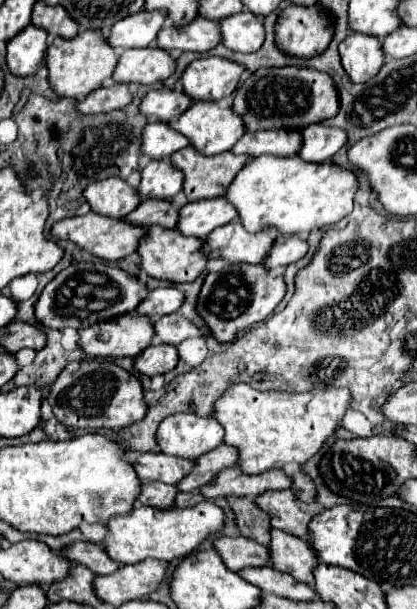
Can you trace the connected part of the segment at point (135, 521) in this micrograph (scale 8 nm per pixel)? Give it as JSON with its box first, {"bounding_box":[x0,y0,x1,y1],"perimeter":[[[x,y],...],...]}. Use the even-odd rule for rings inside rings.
{"bounding_box":[104,500,226,564],"perimeter":[[[204,500],[192,508],[152,508],[152,506],[138,506],[128,516],[114,516],[108,522],[110,534],[104,538],[106,552],[110,558],[122,562],[122,564],[134,564],[142,562],[146,558],[156,560],[176,560],[186,558],[192,554],[210,534],[216,534],[224,528],[226,514],[220,506],[216,506],[210,500]]]}

